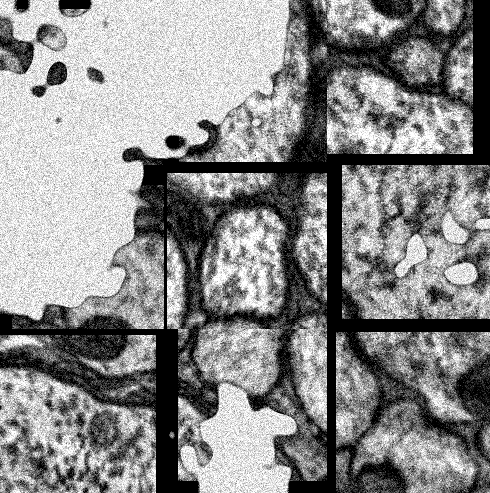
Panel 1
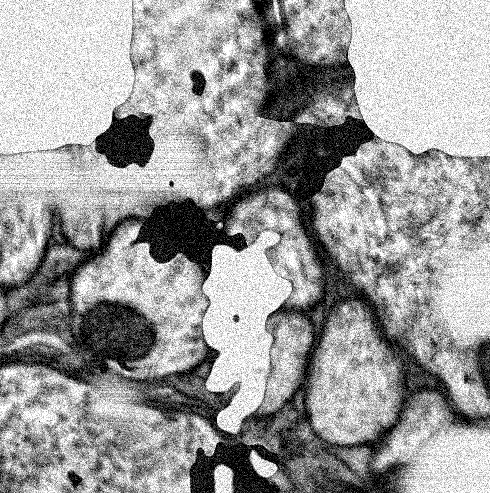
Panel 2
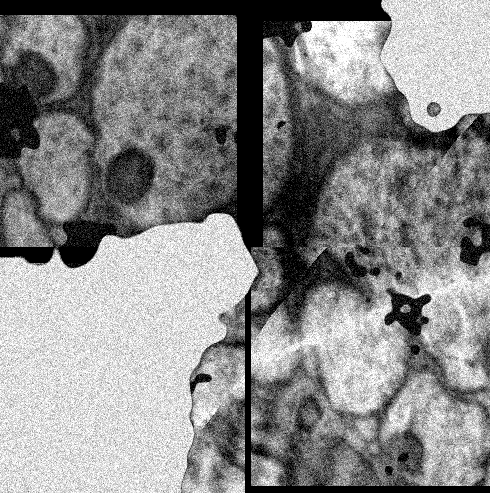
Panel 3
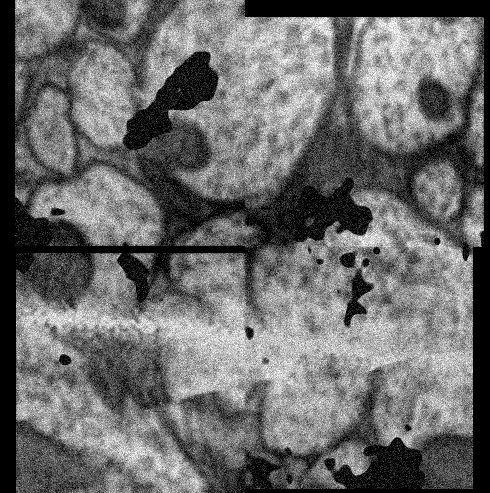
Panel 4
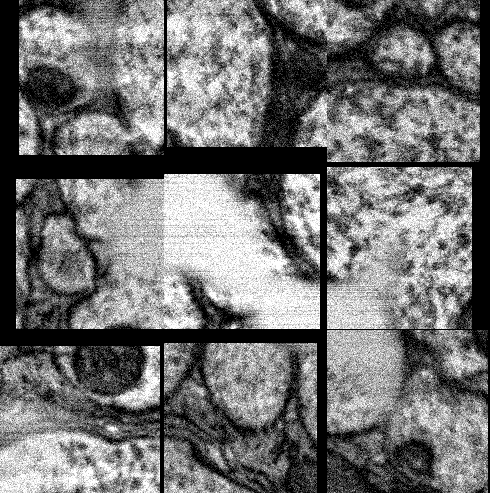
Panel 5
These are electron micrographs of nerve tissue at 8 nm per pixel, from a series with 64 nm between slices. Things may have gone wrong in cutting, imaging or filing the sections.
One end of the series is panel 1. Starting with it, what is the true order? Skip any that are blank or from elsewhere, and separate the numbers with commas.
1, 2, 3, 5, 4

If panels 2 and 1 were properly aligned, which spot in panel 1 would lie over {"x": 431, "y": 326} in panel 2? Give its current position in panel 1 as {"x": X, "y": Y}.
{"x": 418, "y": 352}

